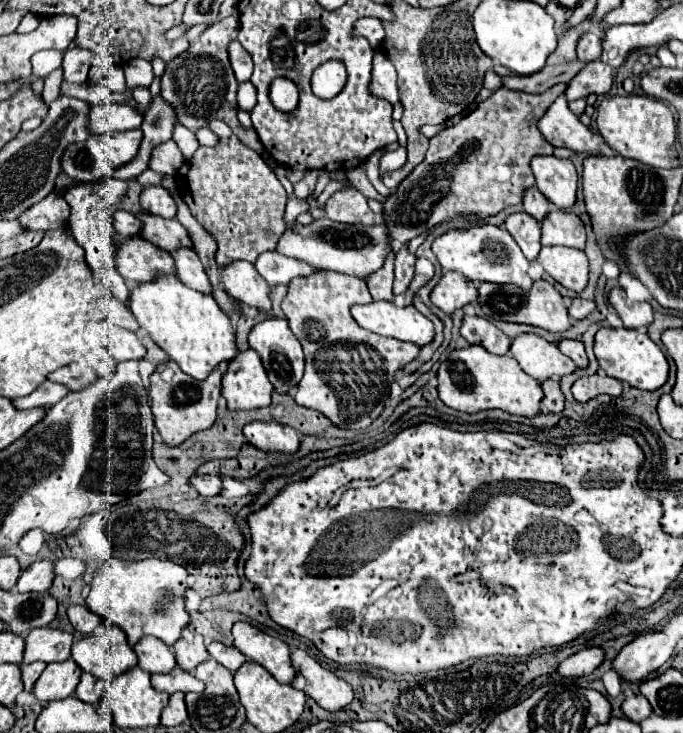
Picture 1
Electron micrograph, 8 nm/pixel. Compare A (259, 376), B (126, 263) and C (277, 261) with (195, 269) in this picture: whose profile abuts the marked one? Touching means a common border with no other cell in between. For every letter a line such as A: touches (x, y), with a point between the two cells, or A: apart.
A: apart
B: touches (173, 263)
C: apart

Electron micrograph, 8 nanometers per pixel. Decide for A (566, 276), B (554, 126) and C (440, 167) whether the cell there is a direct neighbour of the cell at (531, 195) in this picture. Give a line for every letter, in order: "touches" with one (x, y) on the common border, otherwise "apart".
A: apart
B: apart
C: touches (524, 190)

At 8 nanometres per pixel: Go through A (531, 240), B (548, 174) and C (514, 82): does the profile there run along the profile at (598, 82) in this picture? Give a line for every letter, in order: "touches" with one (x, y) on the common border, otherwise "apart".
A: apart
B: apart
C: touches (576, 72)

